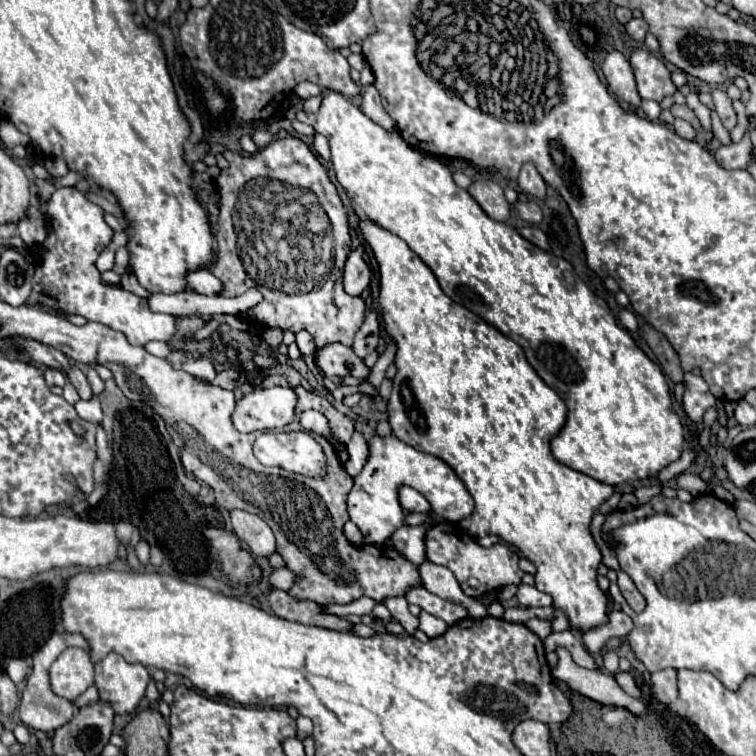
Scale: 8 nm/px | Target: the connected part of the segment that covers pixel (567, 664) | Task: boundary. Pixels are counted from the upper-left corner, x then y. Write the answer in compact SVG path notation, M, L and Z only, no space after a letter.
M562 647L556 649L558 655L558 663L552 669L554 679L564 681L570 685L570 689L602 703L602 705L614 705L614 707L626 707L628 711L632 711L634 715L642 715L646 705L634 697L630 697L628 693L624 693L618 683L614 681L612 675L604 673L604 671L590 671L584 667L578 667L570 653Z

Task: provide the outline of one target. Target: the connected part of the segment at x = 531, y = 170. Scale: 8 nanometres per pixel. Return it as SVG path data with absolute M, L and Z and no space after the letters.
M524 163L520 169L520 177L518 177L518 187L528 193L534 195L536 199L544 199L546 197L546 183L540 177L540 173L536 171L536 167L532 163Z

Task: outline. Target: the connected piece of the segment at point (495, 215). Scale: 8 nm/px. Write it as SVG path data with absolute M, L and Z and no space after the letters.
M476 181L468 189L468 193L474 197L478 205L484 209L484 213L494 221L506 221L510 217L510 203L504 197L504 191L494 181Z

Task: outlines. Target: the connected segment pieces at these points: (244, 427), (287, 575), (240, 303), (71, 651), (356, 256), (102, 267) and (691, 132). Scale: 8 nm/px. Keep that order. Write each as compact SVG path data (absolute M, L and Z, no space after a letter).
M256 387L236 401L232 425L238 431L282 429L294 417L296 397L290 387Z
M282 567L282 569L274 569L274 573L270 575L270 585L276 589L288 591L296 583L296 579L298 579L298 575L292 569Z
M248 289L242 297L222 297L222 295L198 295L194 291L180 291L180 293L154 293L148 299L150 309L158 313L168 313L174 317L192 317L192 315L218 315L230 313L238 315L262 301L262 295L256 289Z
M68 647L50 667L52 691L68 701L76 701L94 683L94 665L80 647Z
M352 251L344 267L344 291L348 295L360 295L370 283L370 269L362 259L362 251Z
M112 249L102 251L102 253L100 253L100 257L96 259L96 267L98 267L98 271L100 271L100 273L104 273L104 271L112 269L112 265L114 265L114 251L112 251Z
M676 119L674 121L674 131L680 135L680 137L684 137L684 139L696 139L696 129L688 123L688 121L684 121L684 119Z

